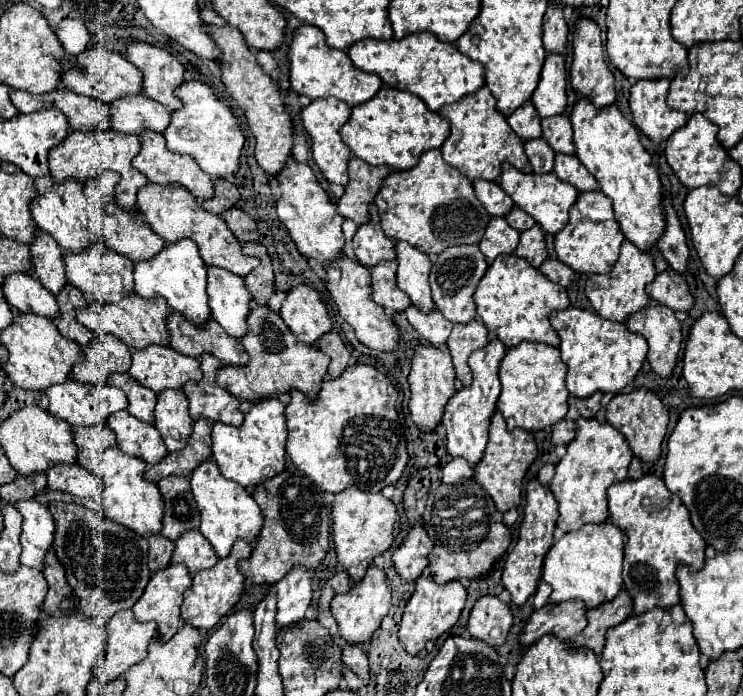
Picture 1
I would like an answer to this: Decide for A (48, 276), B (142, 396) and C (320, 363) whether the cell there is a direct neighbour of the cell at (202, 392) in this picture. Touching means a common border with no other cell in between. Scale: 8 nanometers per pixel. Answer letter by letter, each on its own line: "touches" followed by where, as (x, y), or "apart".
A: apart
B: apart
C: touches (224, 387)

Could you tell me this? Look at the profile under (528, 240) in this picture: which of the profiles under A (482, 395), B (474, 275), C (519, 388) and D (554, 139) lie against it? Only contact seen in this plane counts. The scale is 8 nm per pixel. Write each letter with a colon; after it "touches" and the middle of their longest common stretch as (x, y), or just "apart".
A: apart
B: apart
C: apart
D: apart

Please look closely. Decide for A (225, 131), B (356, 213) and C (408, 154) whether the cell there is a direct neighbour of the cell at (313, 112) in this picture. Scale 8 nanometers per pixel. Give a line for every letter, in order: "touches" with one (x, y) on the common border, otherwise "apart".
A: apart
B: touches (347, 172)
C: touches (341, 136)

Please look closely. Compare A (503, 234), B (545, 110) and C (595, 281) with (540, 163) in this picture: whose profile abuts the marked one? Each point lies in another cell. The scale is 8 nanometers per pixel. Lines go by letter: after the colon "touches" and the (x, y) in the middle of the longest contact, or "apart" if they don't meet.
A: apart
B: apart
C: apart

